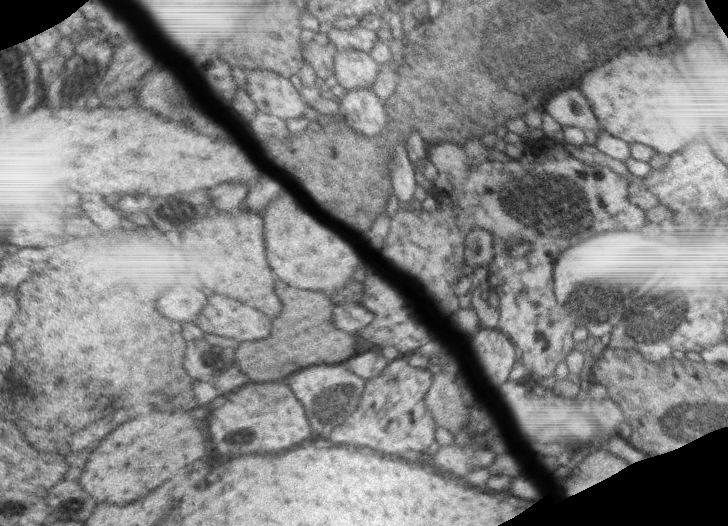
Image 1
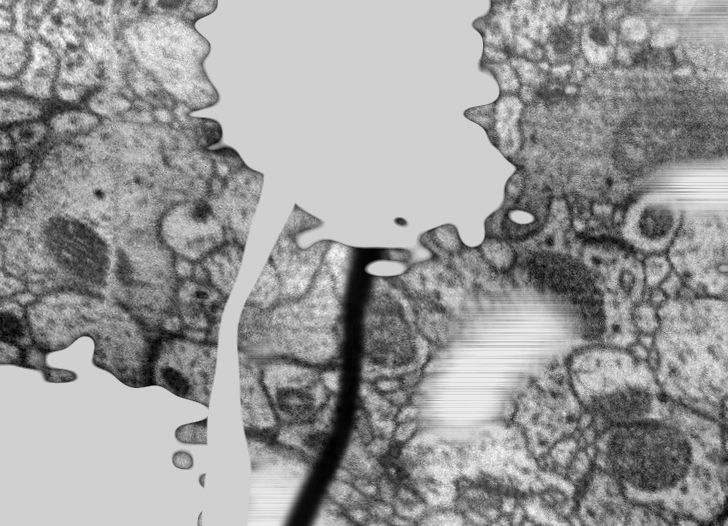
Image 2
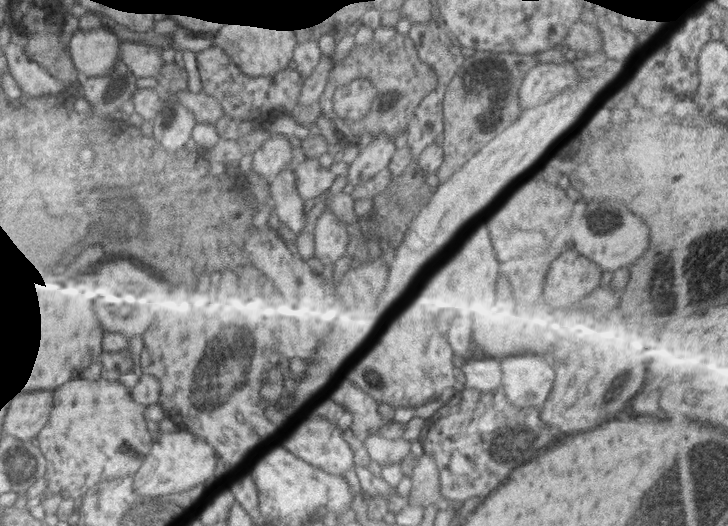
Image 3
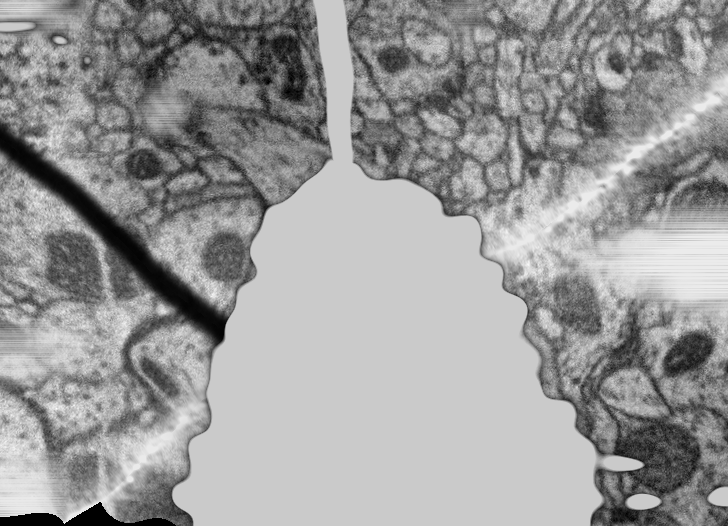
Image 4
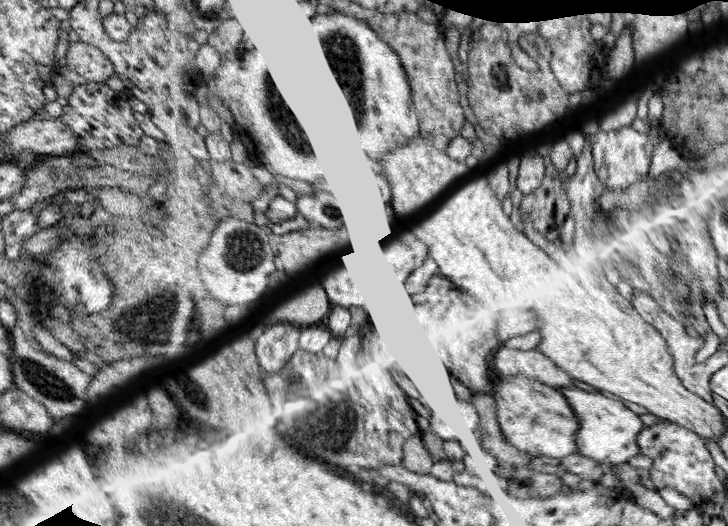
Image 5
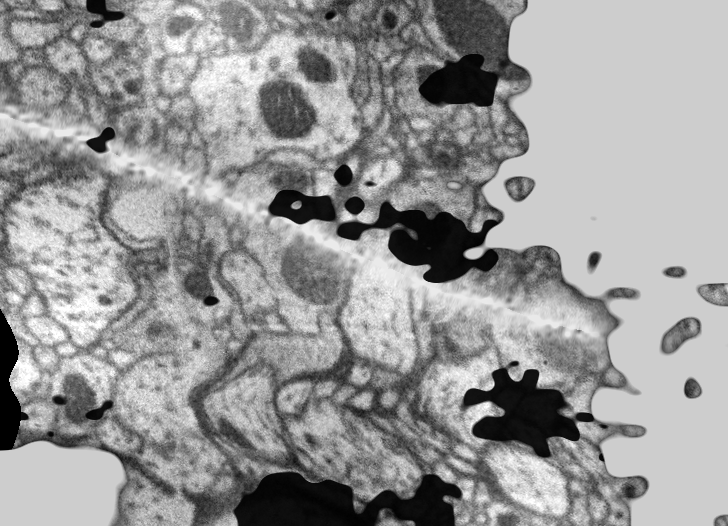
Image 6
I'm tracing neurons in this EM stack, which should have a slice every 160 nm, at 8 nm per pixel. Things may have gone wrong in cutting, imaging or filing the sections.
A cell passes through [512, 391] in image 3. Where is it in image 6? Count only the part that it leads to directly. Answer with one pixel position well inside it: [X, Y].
[293, 400]

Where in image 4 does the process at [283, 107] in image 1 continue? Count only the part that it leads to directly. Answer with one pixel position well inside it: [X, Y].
[439, 122]

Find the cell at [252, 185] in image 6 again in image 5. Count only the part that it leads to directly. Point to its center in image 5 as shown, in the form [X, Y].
[330, 212]

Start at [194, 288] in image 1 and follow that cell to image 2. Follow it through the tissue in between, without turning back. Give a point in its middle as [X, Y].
[192, 232]

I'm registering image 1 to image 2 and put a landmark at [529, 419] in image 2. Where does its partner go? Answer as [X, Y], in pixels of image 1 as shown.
[540, 350]

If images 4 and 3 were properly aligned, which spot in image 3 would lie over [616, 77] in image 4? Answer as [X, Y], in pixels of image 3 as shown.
[169, 144]

